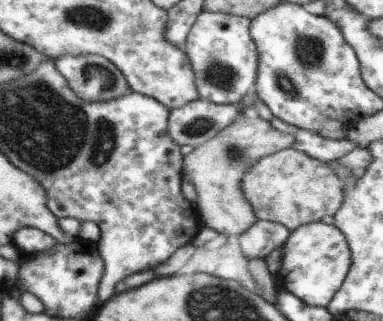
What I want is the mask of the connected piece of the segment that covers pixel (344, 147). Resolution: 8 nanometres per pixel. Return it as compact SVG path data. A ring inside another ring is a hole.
M277 117L273 118L271 125L281 133L285 133L285 135L291 134L294 137L293 148L315 159L335 161L336 159L345 157L347 153L356 147L348 138L337 140L320 137L319 135L305 131L305 129L286 124Z

